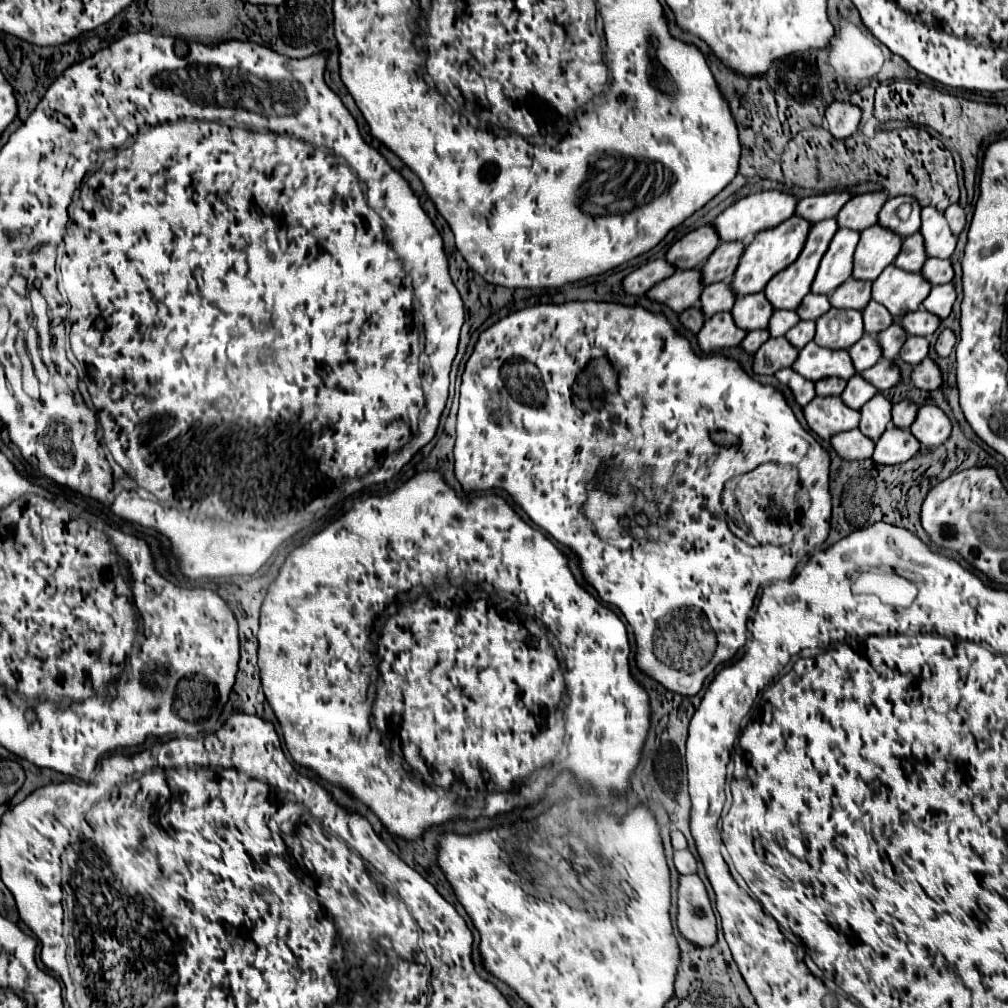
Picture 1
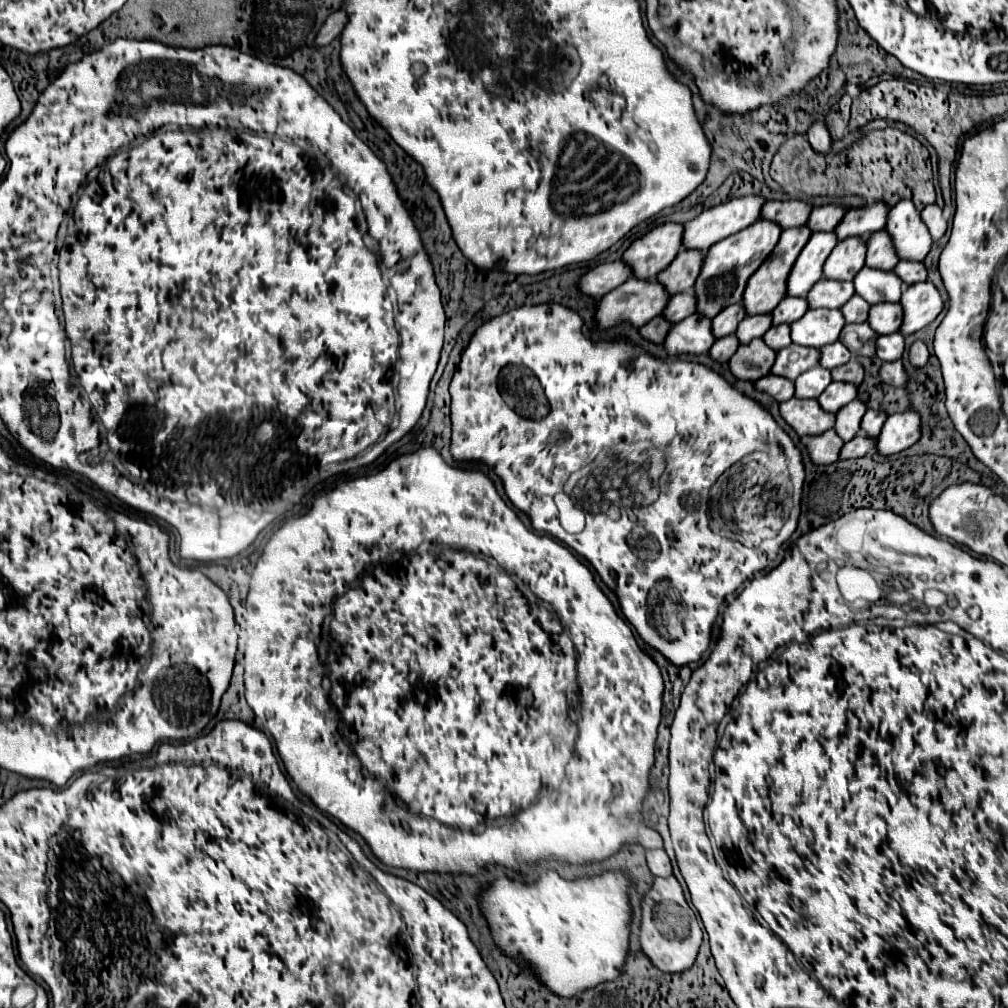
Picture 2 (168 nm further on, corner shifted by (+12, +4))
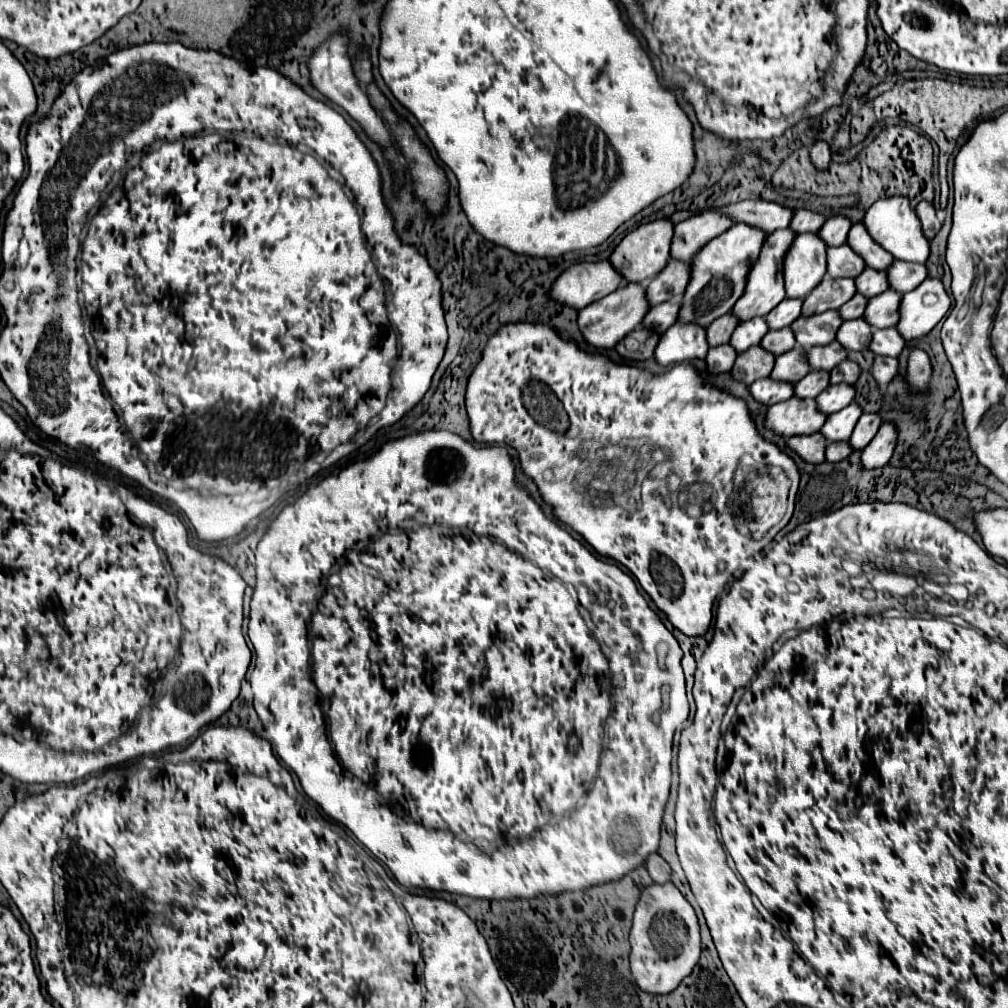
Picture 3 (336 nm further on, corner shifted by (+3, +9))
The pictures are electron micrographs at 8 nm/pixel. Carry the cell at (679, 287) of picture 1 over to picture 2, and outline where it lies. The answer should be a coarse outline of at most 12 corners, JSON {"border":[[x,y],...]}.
{"border":[[631,276],[601,298],[597,322],[643,326],[671,296],[661,282]]}

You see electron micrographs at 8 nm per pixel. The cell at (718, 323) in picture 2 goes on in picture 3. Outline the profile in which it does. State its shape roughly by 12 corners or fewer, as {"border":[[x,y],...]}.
{"border":[[730,313],[706,329],[710,347],[728,343],[738,321]]}

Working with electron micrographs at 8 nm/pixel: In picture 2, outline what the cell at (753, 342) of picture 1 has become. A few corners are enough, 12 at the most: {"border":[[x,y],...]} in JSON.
{"border":[[735,334],[719,338],[711,346],[711,358],[727,360],[739,348]]}

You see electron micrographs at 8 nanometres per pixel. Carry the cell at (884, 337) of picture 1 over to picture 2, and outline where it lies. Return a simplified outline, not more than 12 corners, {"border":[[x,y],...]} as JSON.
{"border":[[847,324],[839,340],[853,354],[875,356],[879,334]]}

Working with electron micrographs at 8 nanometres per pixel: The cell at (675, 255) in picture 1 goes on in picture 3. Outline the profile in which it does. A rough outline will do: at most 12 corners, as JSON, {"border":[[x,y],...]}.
{"border":[[672,223],[630,231],[610,255],[622,281],[646,283],[670,259]]}

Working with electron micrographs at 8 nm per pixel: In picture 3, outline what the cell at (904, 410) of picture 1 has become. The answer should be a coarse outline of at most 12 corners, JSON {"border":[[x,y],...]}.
{"border":[[862,415],[848,443],[864,449],[882,425],[880,415]]}

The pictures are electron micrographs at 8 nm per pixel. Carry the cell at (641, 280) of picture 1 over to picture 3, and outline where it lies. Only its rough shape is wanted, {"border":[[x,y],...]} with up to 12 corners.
{"border":[[610,261],[576,263],[548,297],[580,311],[620,287]]}

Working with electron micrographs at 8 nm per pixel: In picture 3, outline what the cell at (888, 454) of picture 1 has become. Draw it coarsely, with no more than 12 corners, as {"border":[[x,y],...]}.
{"border":[[828,443],[826,461],[838,463],[852,453],[848,443]]}

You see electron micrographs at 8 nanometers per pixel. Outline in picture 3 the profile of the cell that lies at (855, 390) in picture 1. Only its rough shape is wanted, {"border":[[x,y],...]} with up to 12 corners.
{"border":[[830,385],[816,407],[830,415],[850,405],[852,385]]}

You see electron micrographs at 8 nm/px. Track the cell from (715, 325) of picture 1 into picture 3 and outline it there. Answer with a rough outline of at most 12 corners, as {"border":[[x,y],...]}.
{"border":[[674,323],[654,349],[666,367],[704,359],[700,325]]}

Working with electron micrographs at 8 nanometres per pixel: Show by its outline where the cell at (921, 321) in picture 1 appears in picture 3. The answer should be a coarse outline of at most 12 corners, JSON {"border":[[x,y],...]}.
{"border":[[888,291],[868,299],[864,321],[876,329],[900,319],[900,295]]}

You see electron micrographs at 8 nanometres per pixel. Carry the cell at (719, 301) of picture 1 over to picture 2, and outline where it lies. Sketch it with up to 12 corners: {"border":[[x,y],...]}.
{"border":[[693,292],[675,294],[663,314],[677,324],[697,312]]}

